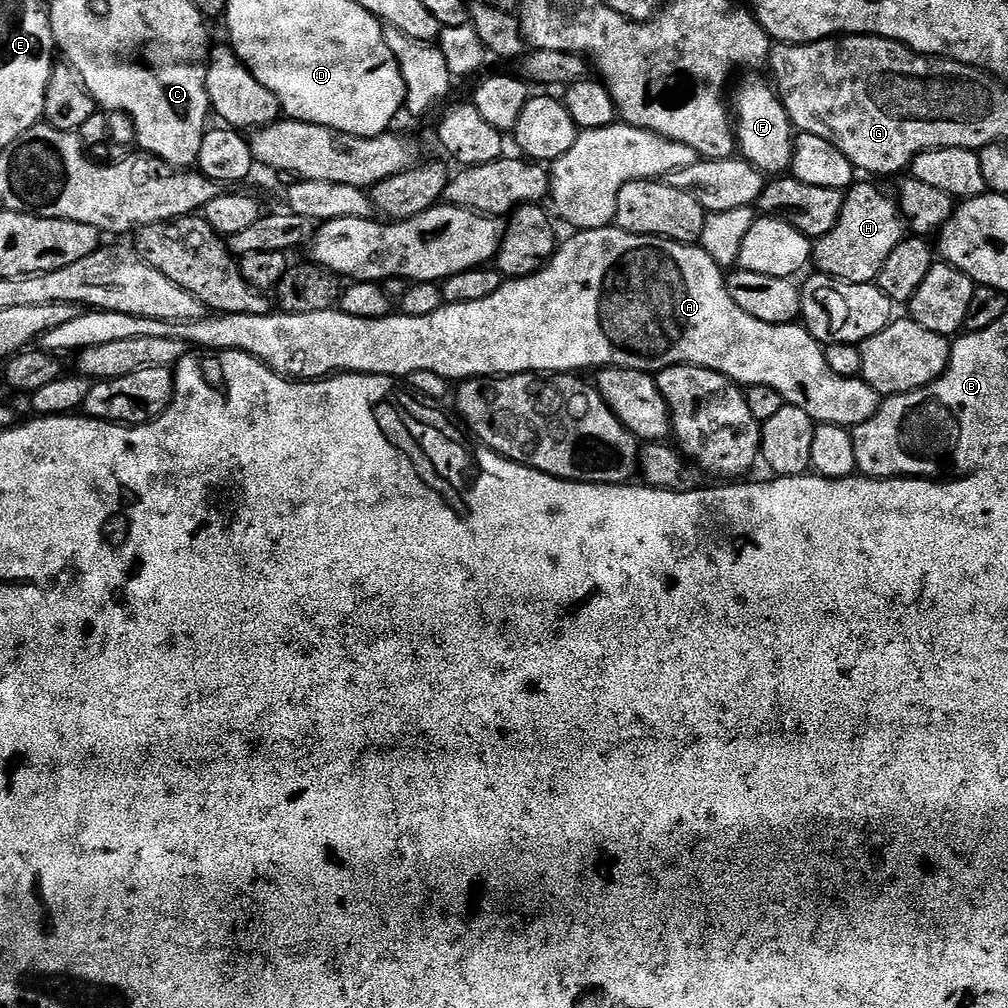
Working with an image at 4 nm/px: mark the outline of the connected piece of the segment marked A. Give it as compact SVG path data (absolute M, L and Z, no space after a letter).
M615 226L590 230L589 232L583 230L577 231L575 234L572 234L572 237L565 244L563 241L557 247L552 259L543 268L539 268L532 276L505 279L504 285L498 290L494 290L494 294L490 294L490 298L482 298L482 302L445 304L444 307L434 310L434 314L426 314L426 318L410 318L403 314L389 314L383 316L379 322L369 322L366 318L354 318L350 314L339 310L315 312L314 314L293 314L292 312L277 311L275 314L266 316L255 316L254 314L238 314L237 316L212 314L202 320L191 320L188 324L171 325L161 320L151 320L150 318L131 316L130 314L122 314L121 312L84 310L77 314L72 321L66 322L64 325L58 326L56 329L50 330L46 335L41 336L38 344L44 351L53 354L65 354L64 352L79 354L84 348L102 346L105 342L119 342L122 338L138 338L139 336L166 338L171 335L179 340L185 340L188 345L195 346L200 350L245 352L249 358L259 360L267 368L271 368L273 372L277 372L279 376L291 378L297 382L315 382L333 374L347 374L349 372L362 372L369 376L408 378L411 377L413 372L421 372L422 370L430 370L434 374L444 376L449 382L471 380L474 376L516 376L519 372L576 374L581 371L579 368L592 368L591 370L599 370L601 368L629 368L630 370L655 374L662 371L663 368L669 368L675 364L696 364L700 368L709 368L715 372L721 372L729 380L734 380L741 386L749 384L774 386L774 390L778 390L787 403L804 408L806 414L810 414L810 418L815 420L817 424L833 424L834 426L842 426L851 430L862 422L874 418L874 414L880 409L882 403L880 393L873 390L863 378L842 378L838 374L834 374L834 370L830 370L830 366L826 366L824 348L820 341L814 339L808 333L807 328L796 322L791 324L767 324L766 322L758 322L758 318L750 318L750 314L746 314L746 310L742 310L742 306L738 306L738 302L734 302L734 298L730 298L725 269L719 268L714 262L714 258L710 258L710 254L706 254L703 248L691 244L679 244L677 240L663 240L661 236L630 234Z

